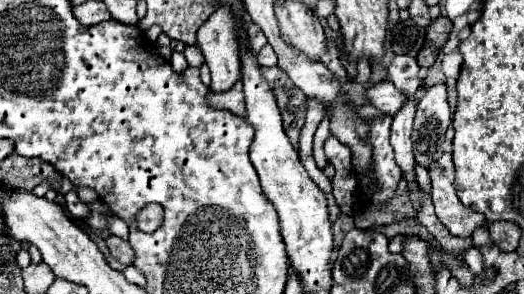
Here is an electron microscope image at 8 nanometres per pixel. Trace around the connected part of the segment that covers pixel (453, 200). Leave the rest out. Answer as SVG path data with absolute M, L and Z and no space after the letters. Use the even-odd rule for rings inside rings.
M445 152L437 162L431 162L427 170L431 178L431 198L439 222L453 236L469 238L475 228L485 224L485 216L467 208L457 198L457 190L453 184L455 170L453 170L451 152Z

